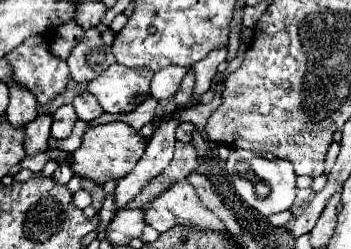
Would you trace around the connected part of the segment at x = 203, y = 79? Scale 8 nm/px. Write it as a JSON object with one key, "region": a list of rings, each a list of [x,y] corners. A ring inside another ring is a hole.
{"region":[[[220,48],[220,50],[212,50],[208,54],[208,58],[196,62],[196,66],[194,66],[196,86],[194,86],[194,94],[192,94],[192,102],[190,104],[196,104],[200,100],[200,96],[210,90],[212,78],[218,72],[218,64],[224,62],[224,60],[226,60],[226,48]]]}

